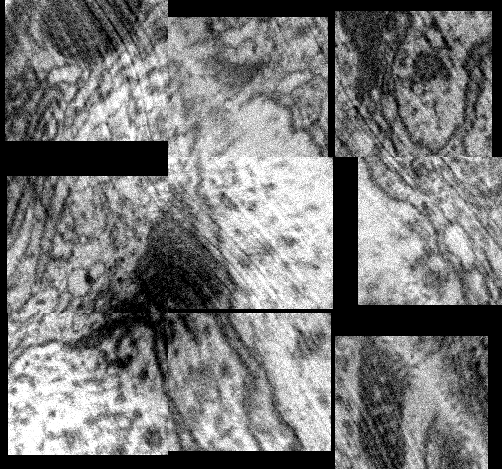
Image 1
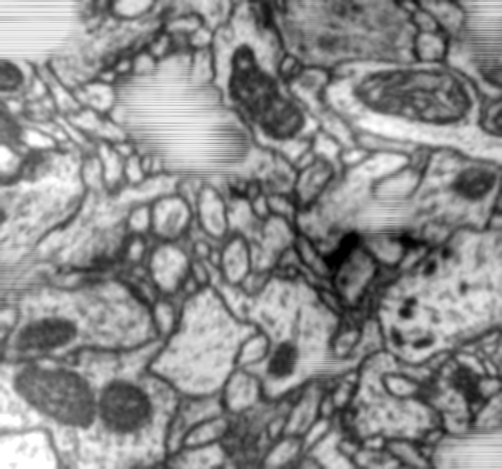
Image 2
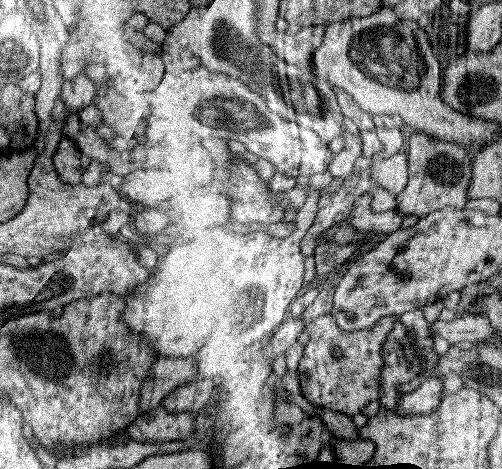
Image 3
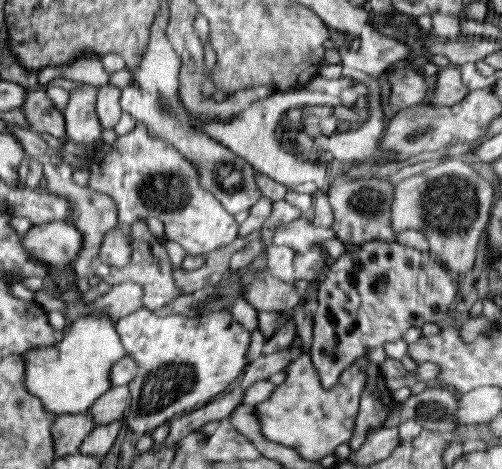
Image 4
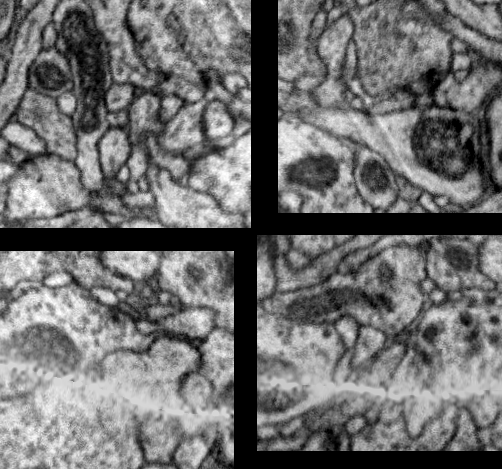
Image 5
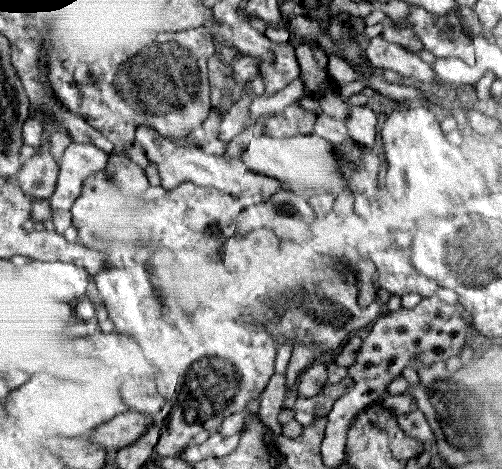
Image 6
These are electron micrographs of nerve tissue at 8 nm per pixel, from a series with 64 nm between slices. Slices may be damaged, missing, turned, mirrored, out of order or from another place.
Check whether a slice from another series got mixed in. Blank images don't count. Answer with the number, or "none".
1

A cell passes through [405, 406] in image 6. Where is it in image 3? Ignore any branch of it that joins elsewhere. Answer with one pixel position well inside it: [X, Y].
[476, 329]

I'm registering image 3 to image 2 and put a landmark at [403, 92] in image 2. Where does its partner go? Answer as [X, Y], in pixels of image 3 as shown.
[377, 50]

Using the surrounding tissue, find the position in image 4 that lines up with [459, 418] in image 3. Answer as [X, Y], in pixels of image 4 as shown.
[416, 457]

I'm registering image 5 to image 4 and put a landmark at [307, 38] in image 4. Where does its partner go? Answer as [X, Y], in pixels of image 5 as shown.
[441, 39]

